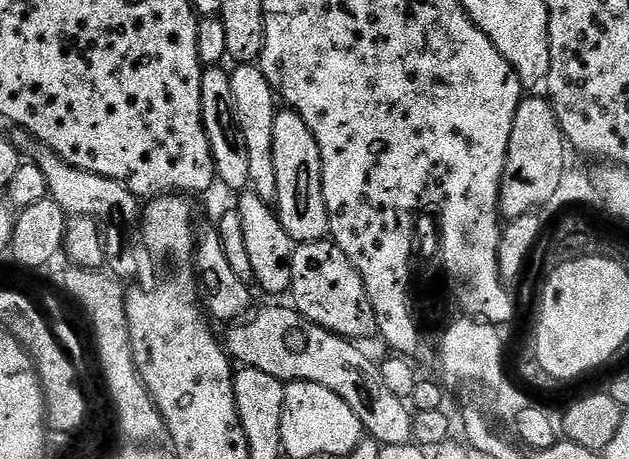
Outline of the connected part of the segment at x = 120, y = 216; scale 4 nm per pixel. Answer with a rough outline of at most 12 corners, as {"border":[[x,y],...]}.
{"border":[[42,152],[49,197],[104,231],[106,261],[140,234],[140,202],[123,182]]}

